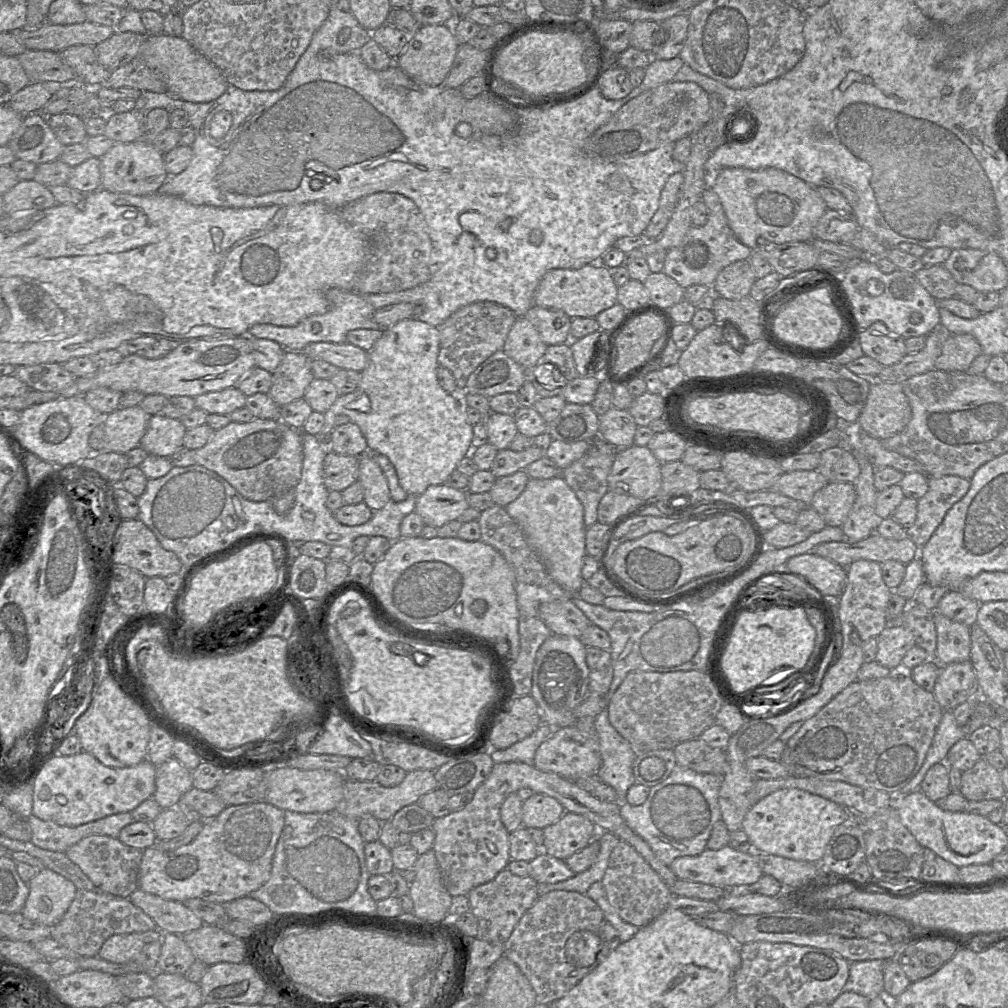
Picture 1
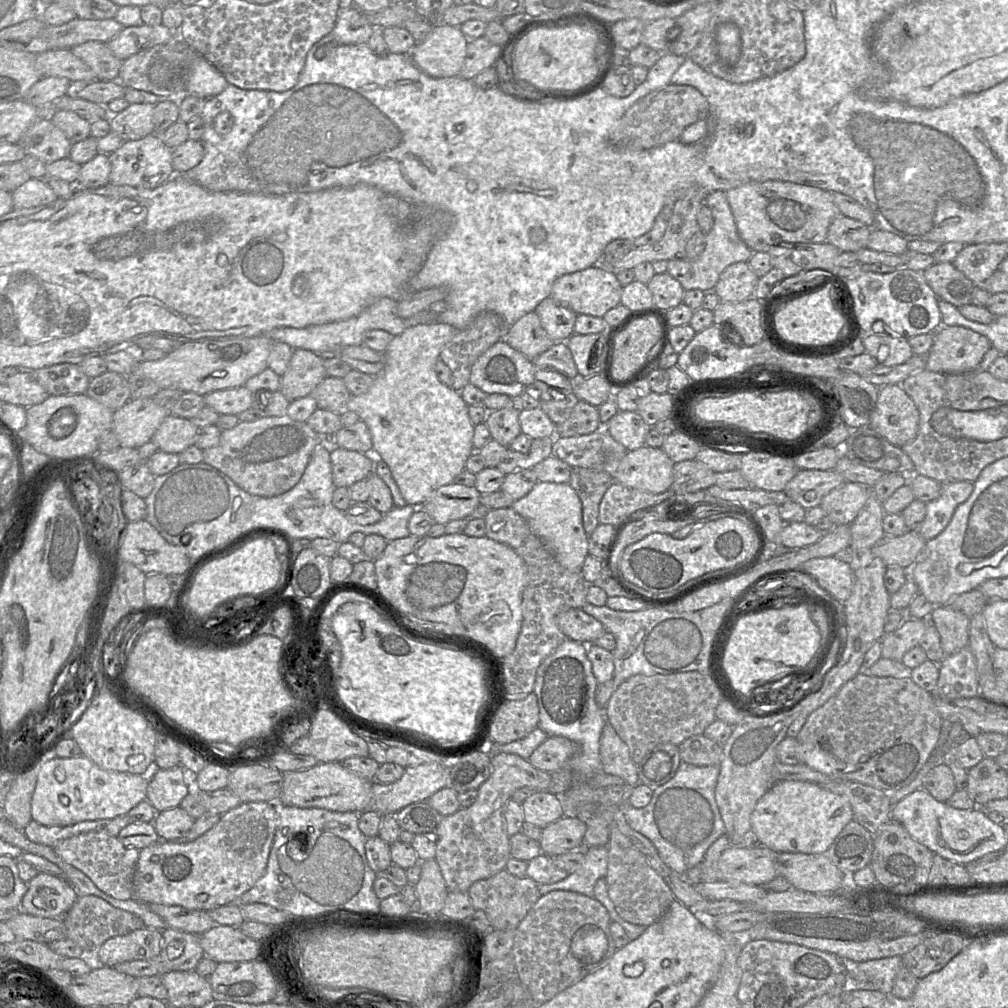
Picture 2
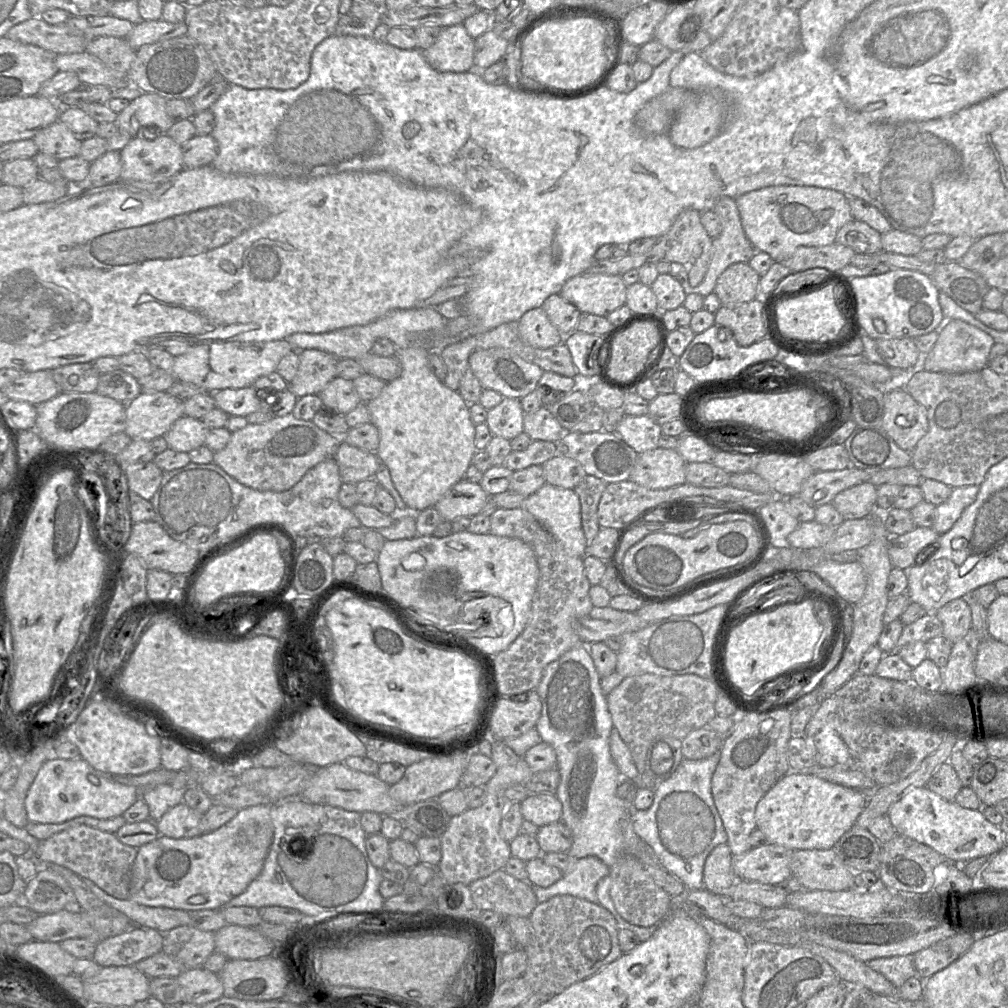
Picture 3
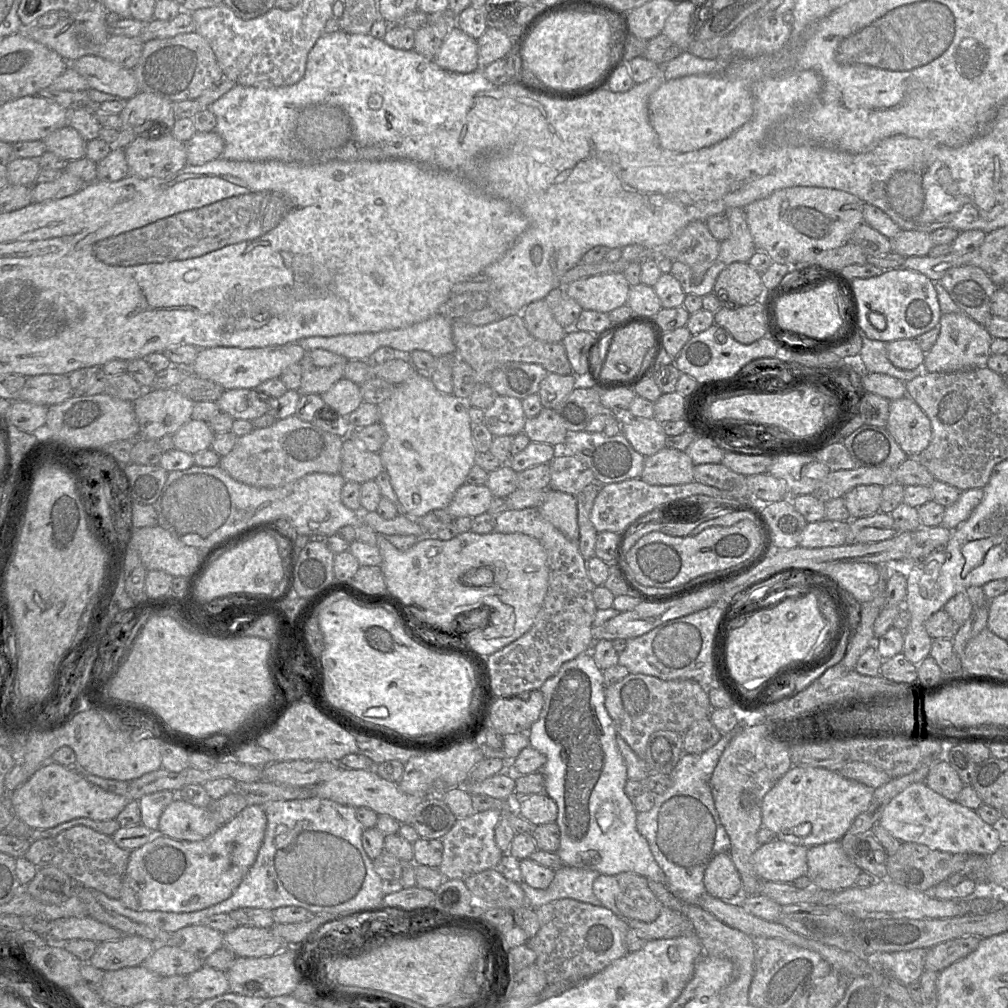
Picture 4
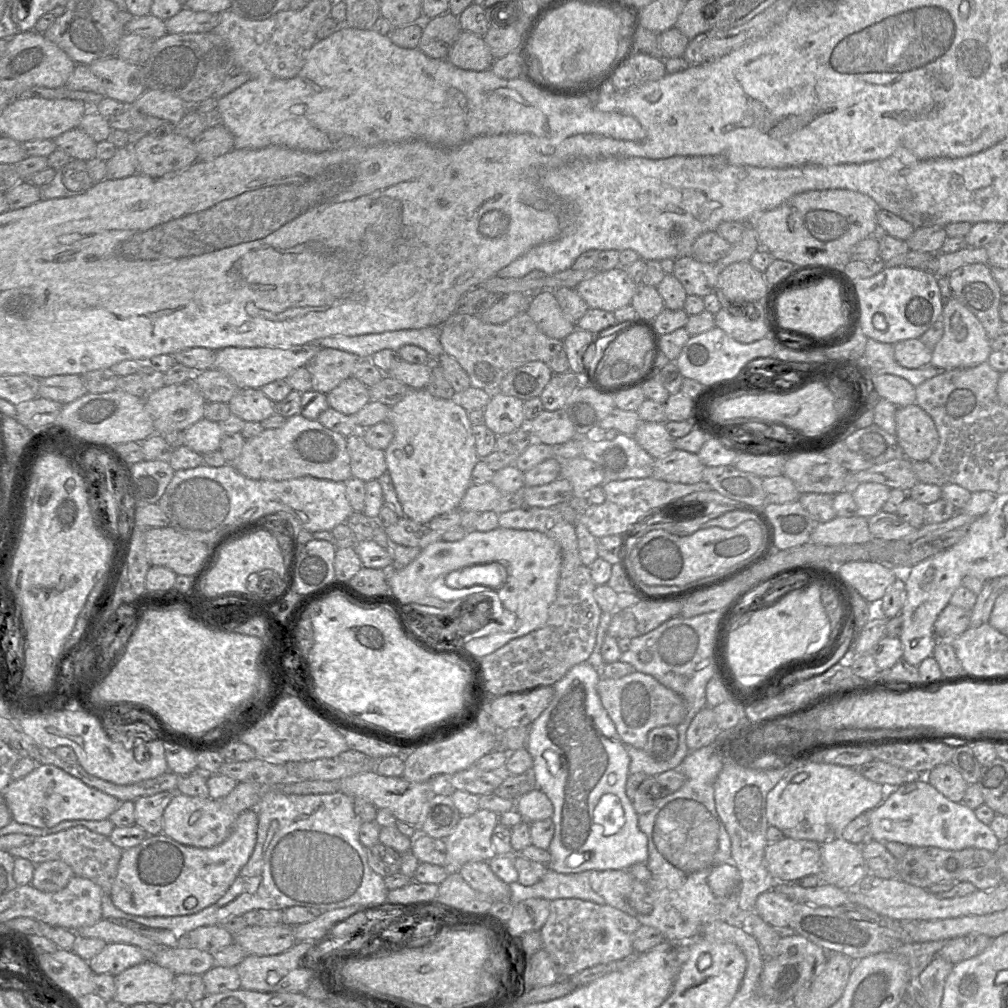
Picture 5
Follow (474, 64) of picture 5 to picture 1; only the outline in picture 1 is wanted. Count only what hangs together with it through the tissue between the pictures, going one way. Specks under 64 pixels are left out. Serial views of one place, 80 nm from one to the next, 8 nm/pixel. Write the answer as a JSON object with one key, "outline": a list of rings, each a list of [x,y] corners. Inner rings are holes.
{"outline":[[[452,24],[422,25],[418,31],[410,35],[408,44],[394,63],[413,79],[430,86],[438,86],[450,72],[459,45]]]}

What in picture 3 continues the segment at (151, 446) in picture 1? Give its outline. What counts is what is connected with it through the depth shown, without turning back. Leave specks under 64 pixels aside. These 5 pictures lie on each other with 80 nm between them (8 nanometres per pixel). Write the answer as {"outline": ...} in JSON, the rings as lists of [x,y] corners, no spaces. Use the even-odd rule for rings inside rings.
{"outline":[[[183,415],[172,424],[163,437],[168,448],[188,453],[195,448],[204,446],[208,429],[201,419]]]}

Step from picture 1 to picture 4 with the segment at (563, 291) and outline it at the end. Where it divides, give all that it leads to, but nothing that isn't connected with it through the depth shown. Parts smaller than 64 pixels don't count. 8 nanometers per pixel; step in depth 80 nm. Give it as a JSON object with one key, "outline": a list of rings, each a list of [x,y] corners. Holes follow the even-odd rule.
{"outline":[[[622,272],[585,277],[565,287],[584,310],[610,313],[627,304],[630,285]]]}

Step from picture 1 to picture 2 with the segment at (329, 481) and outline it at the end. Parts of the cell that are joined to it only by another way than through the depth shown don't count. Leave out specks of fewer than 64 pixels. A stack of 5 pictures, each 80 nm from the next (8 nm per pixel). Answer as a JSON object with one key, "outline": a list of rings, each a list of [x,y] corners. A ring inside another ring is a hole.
{"outline":[[[338,447],[330,453],[330,460],[335,487],[350,487],[373,472],[375,456]]]}

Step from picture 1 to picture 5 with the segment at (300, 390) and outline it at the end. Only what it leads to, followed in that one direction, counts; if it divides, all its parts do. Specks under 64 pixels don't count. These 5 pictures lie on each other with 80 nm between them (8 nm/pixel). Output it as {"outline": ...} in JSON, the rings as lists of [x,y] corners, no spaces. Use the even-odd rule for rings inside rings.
{"outline":[[[322,348],[306,365],[312,375],[312,390],[329,393],[343,380],[352,377],[360,360],[347,351]]]}

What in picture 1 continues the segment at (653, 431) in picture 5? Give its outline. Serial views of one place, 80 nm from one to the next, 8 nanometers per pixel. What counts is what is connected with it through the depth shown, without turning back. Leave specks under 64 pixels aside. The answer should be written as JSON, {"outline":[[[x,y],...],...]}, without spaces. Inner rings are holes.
{"outline":[[[611,407],[599,416],[599,436],[616,449],[634,445],[637,424],[628,410]]]}

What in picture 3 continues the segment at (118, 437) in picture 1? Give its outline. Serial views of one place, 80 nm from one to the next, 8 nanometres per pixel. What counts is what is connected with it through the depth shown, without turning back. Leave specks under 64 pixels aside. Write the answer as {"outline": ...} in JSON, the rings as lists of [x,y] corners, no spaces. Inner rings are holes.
{"outline":[[[142,391],[125,405],[124,432],[132,440],[151,441],[163,436],[184,415],[183,401],[166,391]]]}

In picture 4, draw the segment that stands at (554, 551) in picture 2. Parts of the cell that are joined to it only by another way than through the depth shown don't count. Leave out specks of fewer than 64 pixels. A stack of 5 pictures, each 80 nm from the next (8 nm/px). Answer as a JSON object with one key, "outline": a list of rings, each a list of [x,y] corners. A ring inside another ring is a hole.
{"outline":[[[548,488],[538,509],[567,538],[572,541],[579,540],[576,496]]]}

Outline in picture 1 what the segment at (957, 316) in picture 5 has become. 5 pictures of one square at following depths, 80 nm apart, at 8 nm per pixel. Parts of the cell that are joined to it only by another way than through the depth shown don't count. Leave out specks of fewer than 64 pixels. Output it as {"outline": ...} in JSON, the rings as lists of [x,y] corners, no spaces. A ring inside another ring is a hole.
{"outline":[[[949,334],[935,361],[934,369],[950,372],[966,372],[970,364],[982,354],[977,340],[970,334]]]}

